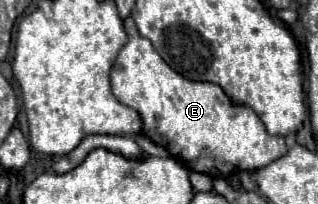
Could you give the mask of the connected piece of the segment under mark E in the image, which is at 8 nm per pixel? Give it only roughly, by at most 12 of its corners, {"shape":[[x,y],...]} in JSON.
{"shape":[[132,16],[110,72],[142,132],[228,178],[286,154],[258,114],[174,72]]}

